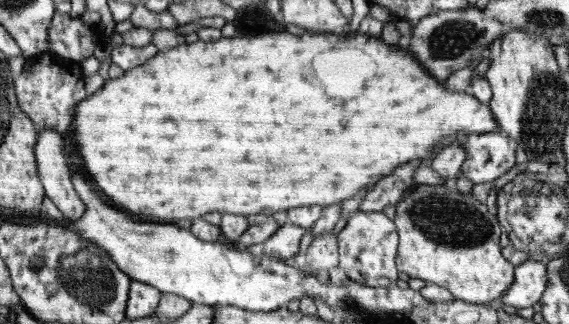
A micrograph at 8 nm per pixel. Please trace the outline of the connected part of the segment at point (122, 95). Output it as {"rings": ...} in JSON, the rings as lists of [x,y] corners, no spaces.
{"rings":[[[285,30],[278,33],[261,33],[260,35],[251,35],[249,37],[241,37],[237,35],[234,37],[221,37],[219,40],[211,42],[205,42],[202,40],[193,43],[181,42],[180,45],[175,48],[158,51],[158,54],[153,56],[150,60],[147,60],[146,64],[125,71],[123,76],[117,79],[109,78],[108,80],[105,80],[104,85],[96,93],[87,97],[87,100],[82,100],[81,103],[78,103],[78,106],[75,107],[75,130],[73,130],[73,132],[75,132],[75,150],[77,150],[77,154],[79,154],[81,160],[83,160],[81,166],[85,166],[83,172],[91,178],[93,184],[99,184],[97,188],[99,188],[99,192],[107,198],[107,202],[115,204],[115,206],[121,208],[121,210],[133,212],[135,216],[141,216],[141,218],[145,218],[145,220],[153,220],[153,222],[159,220],[159,223],[173,224],[175,224],[177,220],[181,220],[181,218],[188,218],[190,220],[201,218],[203,215],[207,215],[207,212],[231,212],[231,214],[243,215],[244,217],[249,216],[249,214],[266,214],[271,218],[273,213],[279,211],[290,211],[291,208],[312,206],[327,207],[331,204],[342,203],[344,200],[357,196],[359,191],[363,188],[367,188],[367,186],[371,188],[371,186],[375,185],[375,182],[379,182],[381,178],[393,174],[393,170],[395,170],[399,164],[405,164],[405,162],[411,162],[411,160],[419,160],[419,158],[421,158],[425,163],[429,163],[433,149],[446,136],[451,136],[455,133],[466,136],[469,134],[488,136],[494,135],[497,131],[499,131],[498,124],[496,123],[495,117],[488,105],[479,102],[479,100],[477,100],[477,98],[475,98],[469,91],[453,92],[445,89],[444,81],[438,81],[435,77],[431,76],[429,72],[425,72],[425,68],[419,64],[419,60],[413,58],[413,53],[411,51],[400,46],[390,47],[383,41],[383,37],[376,38],[371,35],[364,35],[360,32],[350,32],[347,36],[345,36],[345,34],[335,36],[333,33],[307,32],[304,33],[303,36],[295,36],[295,34],[291,34],[288,31],[285,32]]]}

